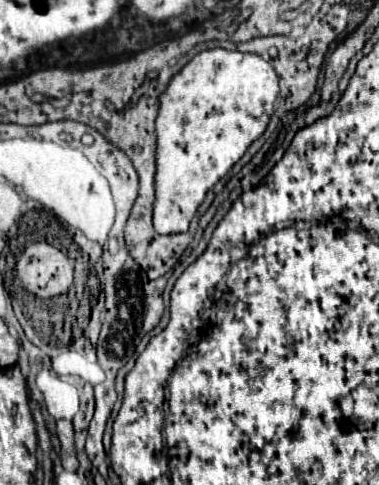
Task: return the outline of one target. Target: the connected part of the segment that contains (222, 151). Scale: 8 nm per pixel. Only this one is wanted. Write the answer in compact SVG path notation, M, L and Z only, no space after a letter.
M205 50L173 76L167 90L161 94L155 130L157 200L152 222L159 234L187 232L205 194L265 132L277 96L279 84L273 66L257 54L237 50Z

